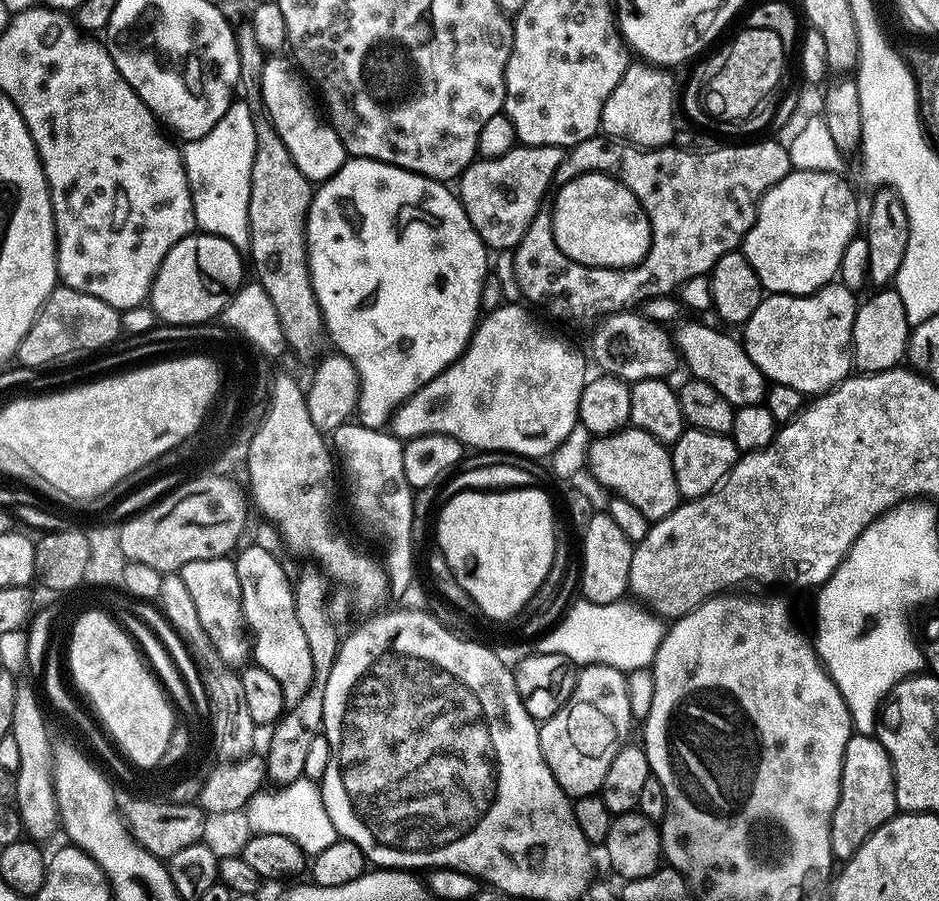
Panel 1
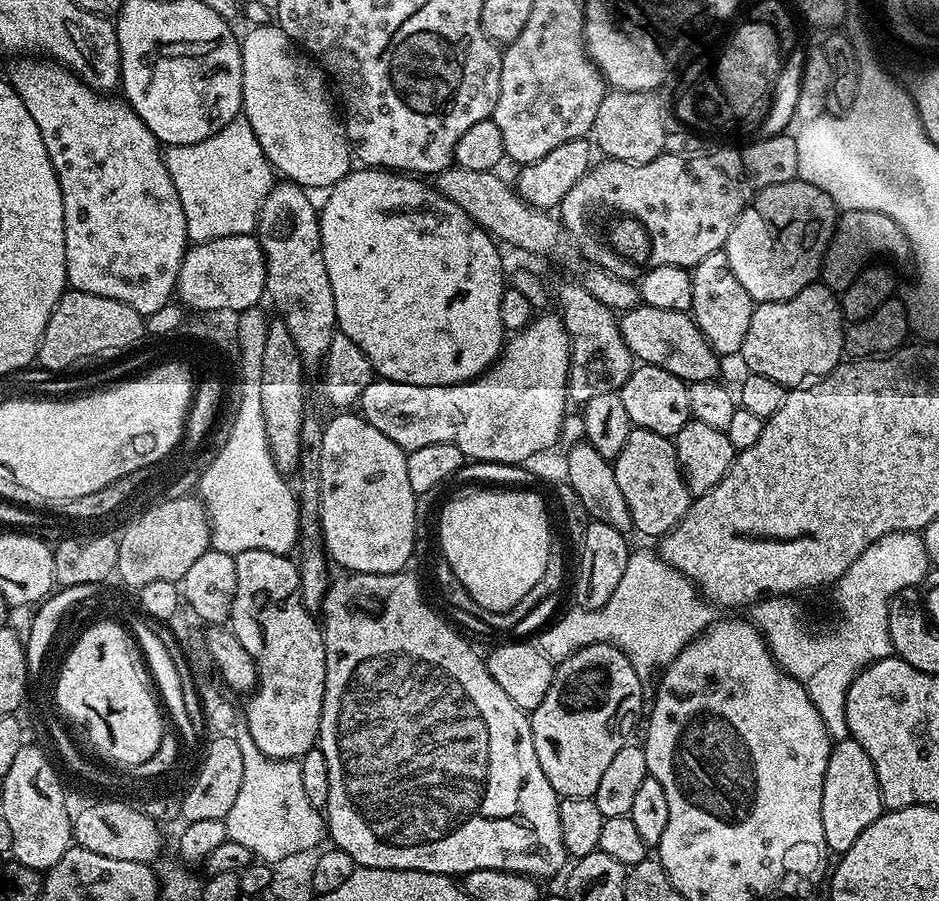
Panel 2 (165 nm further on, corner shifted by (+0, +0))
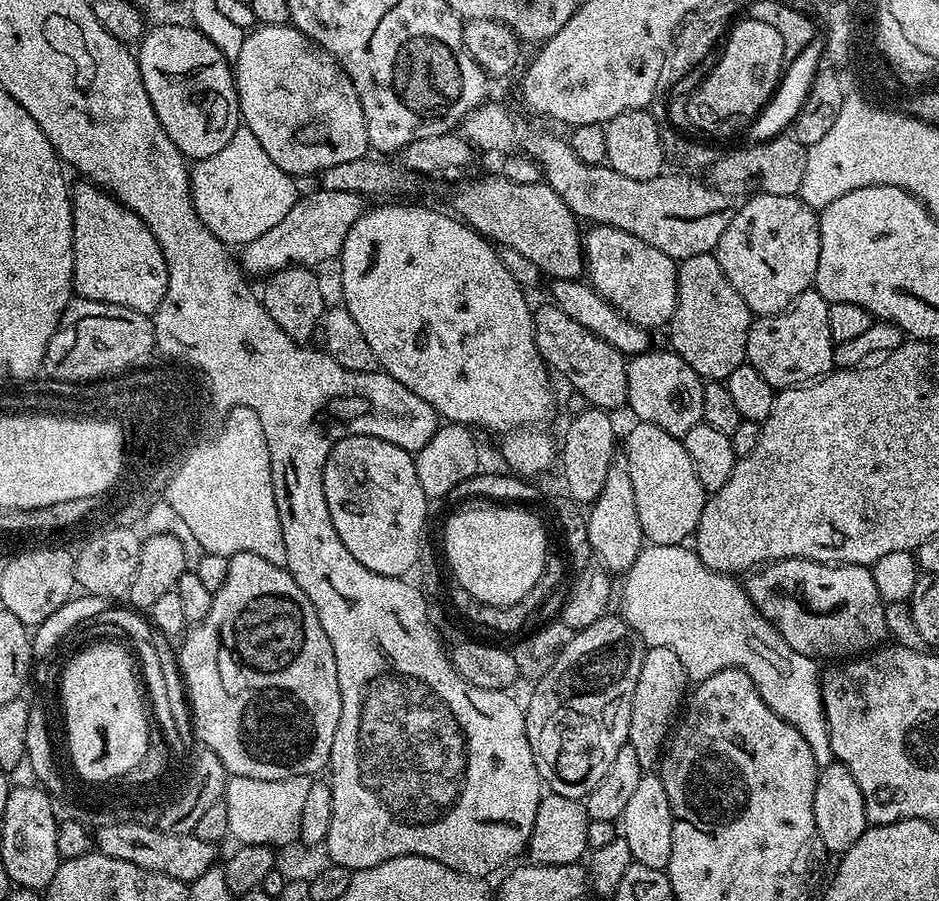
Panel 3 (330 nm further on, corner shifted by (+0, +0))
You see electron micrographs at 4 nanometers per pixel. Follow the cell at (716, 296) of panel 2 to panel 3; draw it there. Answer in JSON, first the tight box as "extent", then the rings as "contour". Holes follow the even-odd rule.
{"extent":[666,252,753,381],"contour":[[[712,252],[694,254],[694,258],[679,261],[676,269],[676,309],[666,333],[668,332],[668,340],[672,343],[669,344],[671,351],[678,353],[682,362],[686,362],[690,370],[698,373],[701,380],[727,381],[728,376],[747,361],[746,342],[753,319],[753,312],[748,309],[746,302],[742,302],[742,294],[738,294],[738,290],[730,286],[730,278],[726,278],[716,255]]]}

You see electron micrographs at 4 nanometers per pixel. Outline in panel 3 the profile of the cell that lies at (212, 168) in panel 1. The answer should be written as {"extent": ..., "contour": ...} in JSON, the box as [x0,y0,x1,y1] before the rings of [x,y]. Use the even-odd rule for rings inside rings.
{"extent":[190,126,298,246],"contour":[[[243,126],[236,129],[234,138],[230,138],[230,142],[226,142],[226,146],[218,150],[218,154],[210,154],[210,158],[195,161],[191,165],[190,175],[192,201],[198,218],[206,226],[206,230],[214,234],[214,238],[229,246],[243,246],[254,242],[254,238],[262,238],[266,230],[278,226],[278,222],[282,222],[282,218],[290,214],[298,199],[297,181],[287,176],[278,166],[274,166],[274,158],[270,158],[270,154],[262,150],[262,142],[258,142],[251,130]]]}

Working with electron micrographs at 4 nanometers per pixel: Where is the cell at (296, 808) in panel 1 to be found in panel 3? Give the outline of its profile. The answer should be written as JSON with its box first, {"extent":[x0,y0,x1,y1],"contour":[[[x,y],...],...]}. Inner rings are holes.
{"extent":[223,775,313,848],"contour":[[[231,775],[223,799],[229,815],[229,835],[235,837],[236,842],[240,844],[266,845],[271,848],[281,848],[295,843],[300,836],[303,803],[306,802],[312,781],[313,779],[306,775],[295,775],[294,778],[285,780],[252,779]]]}

